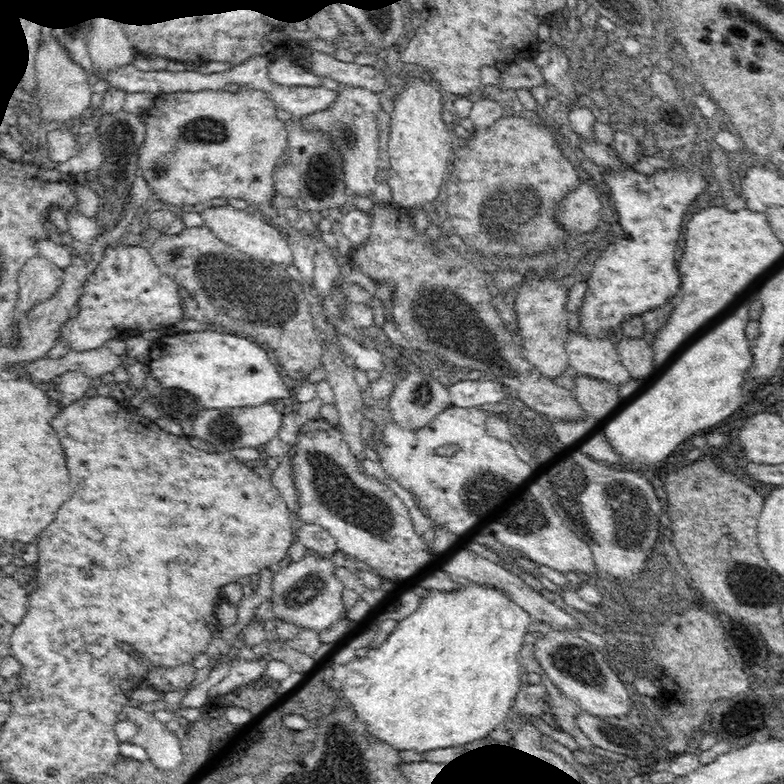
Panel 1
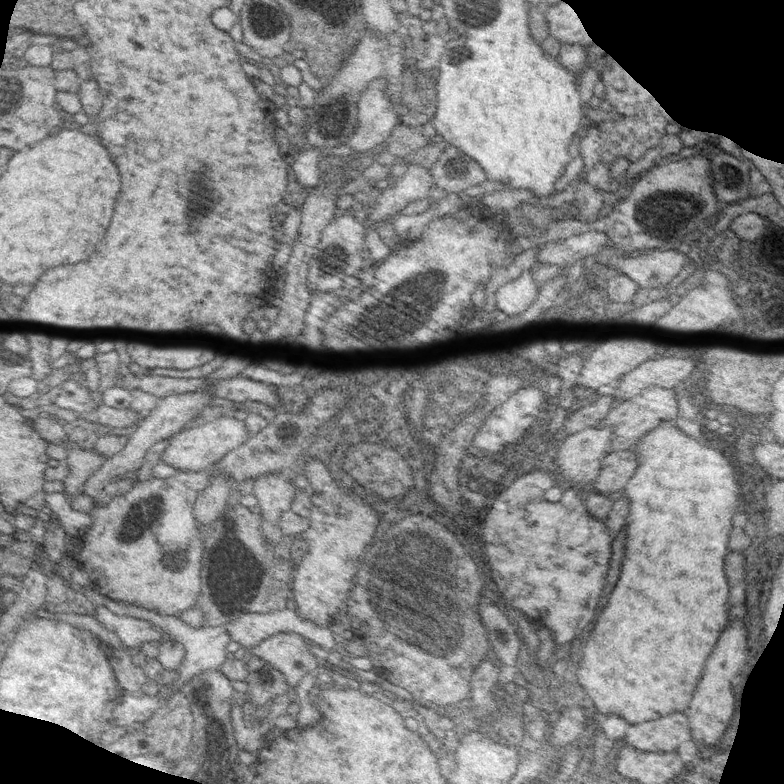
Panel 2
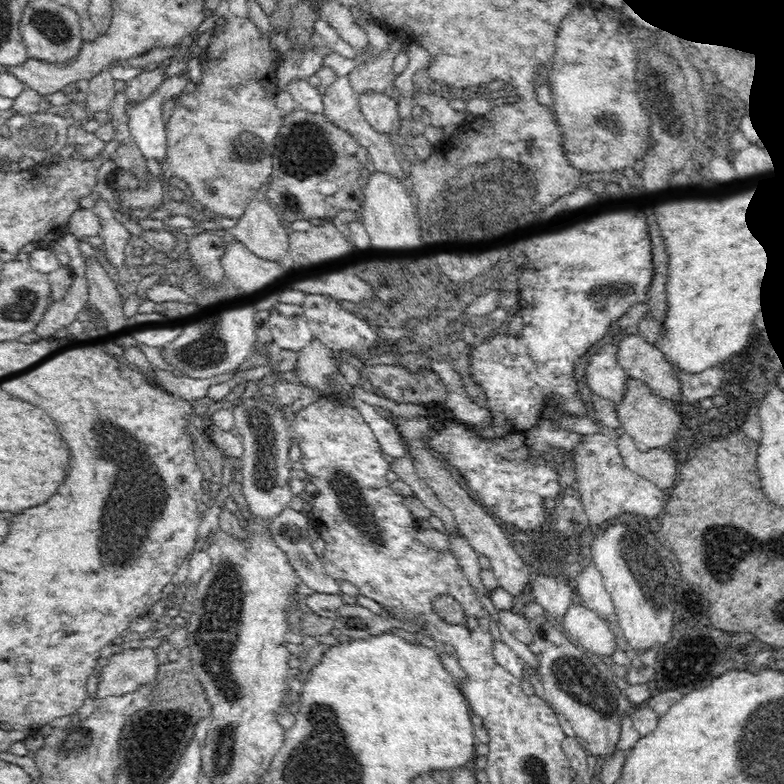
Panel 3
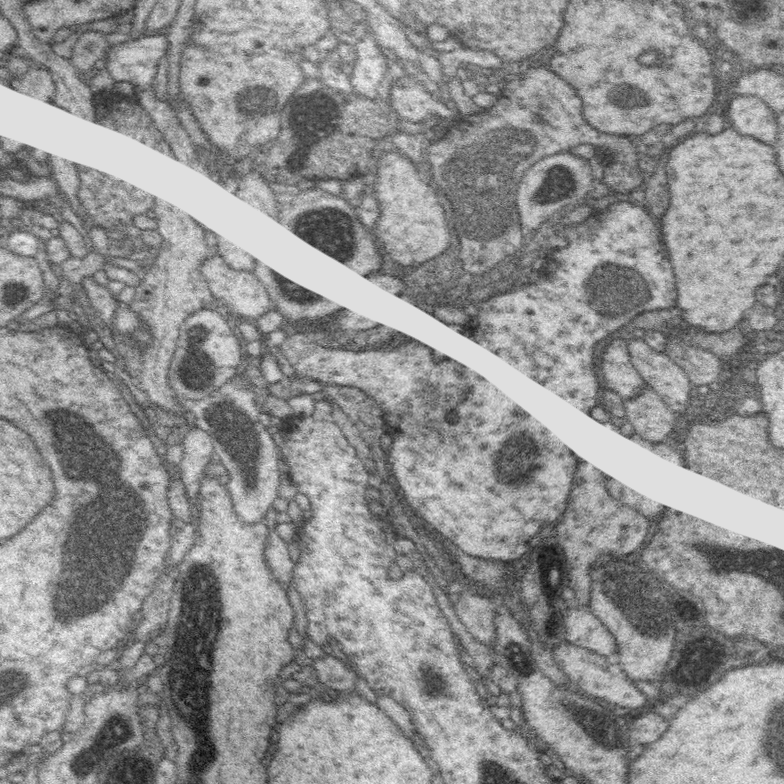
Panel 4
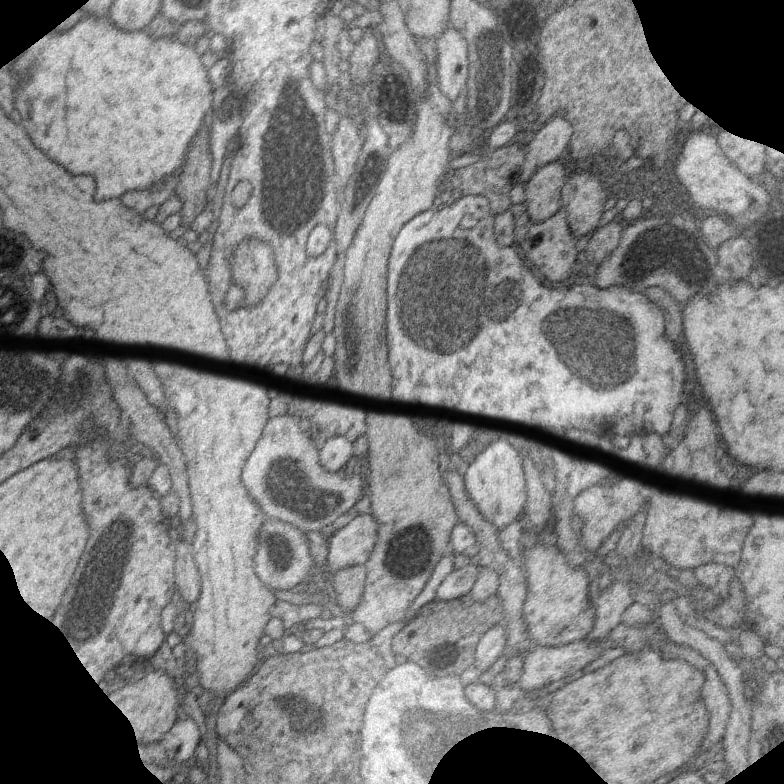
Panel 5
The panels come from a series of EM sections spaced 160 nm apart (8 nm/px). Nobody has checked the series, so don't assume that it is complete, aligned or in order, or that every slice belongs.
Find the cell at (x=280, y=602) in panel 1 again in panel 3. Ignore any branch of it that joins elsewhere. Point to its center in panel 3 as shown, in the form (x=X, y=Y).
(x=266, y=474)

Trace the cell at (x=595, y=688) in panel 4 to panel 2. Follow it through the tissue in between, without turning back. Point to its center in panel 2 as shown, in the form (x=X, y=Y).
(x=656, y=267)

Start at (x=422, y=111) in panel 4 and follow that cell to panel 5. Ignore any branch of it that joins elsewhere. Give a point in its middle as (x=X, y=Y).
(x=556, y=603)

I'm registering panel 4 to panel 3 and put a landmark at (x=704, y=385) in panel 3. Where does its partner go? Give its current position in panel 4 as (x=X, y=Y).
(x=705, y=380)

